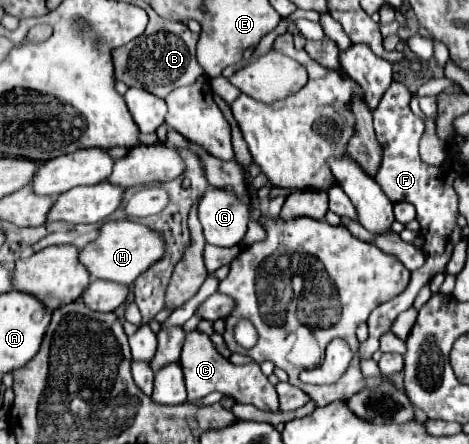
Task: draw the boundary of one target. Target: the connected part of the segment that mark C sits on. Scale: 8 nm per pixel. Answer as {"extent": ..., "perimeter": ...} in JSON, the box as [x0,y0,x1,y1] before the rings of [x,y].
{"extent":[180,329,278,411],"perimeter":[[[198,329],[188,333],[184,347],[182,347],[180,363],[182,363],[182,369],[184,369],[188,401],[196,401],[196,399],[206,397],[212,391],[220,391],[222,395],[232,397],[238,403],[250,403],[250,405],[254,405],[262,411],[276,411],[278,409],[276,387],[264,377],[264,373],[260,371],[260,365],[256,365],[256,363],[252,363],[252,365],[232,365],[230,359],[222,357],[216,351],[210,337],[206,333],[200,333]]]}

